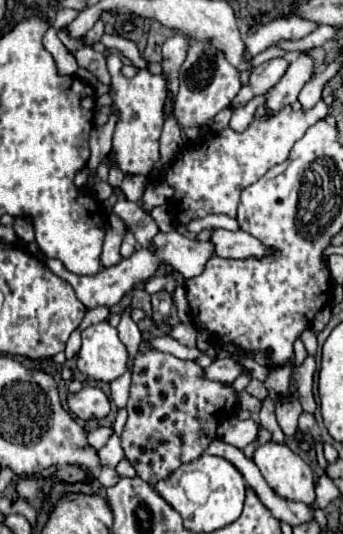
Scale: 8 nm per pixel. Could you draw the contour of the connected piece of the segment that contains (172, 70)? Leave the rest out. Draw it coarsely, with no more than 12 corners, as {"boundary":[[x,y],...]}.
{"boundary":[[187,35],[163,43],[161,71],[167,91],[177,95],[179,69],[187,55]]}

